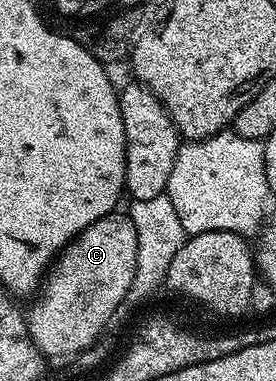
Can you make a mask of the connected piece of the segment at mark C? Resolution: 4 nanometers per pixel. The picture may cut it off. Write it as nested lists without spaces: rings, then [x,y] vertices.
[[[121,212],[97,218],[69,242],[51,265],[40,287],[40,293],[33,299],[34,307],[28,310],[30,341],[42,355],[50,360],[53,358],[69,360],[102,337],[110,317],[117,312],[118,305],[126,302],[126,293],[132,288],[132,280],[136,272],[137,247],[136,228],[132,220]]]

